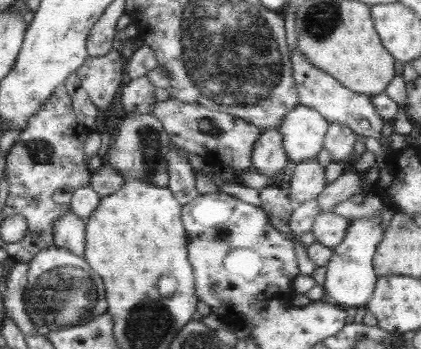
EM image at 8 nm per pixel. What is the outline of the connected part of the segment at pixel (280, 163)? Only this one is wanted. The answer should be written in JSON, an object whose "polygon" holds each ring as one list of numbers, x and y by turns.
{"polygon":[[264,129,252,149,252,167,266,177,281,177,288,165,288,157,282,145,282,133,278,129]]}

